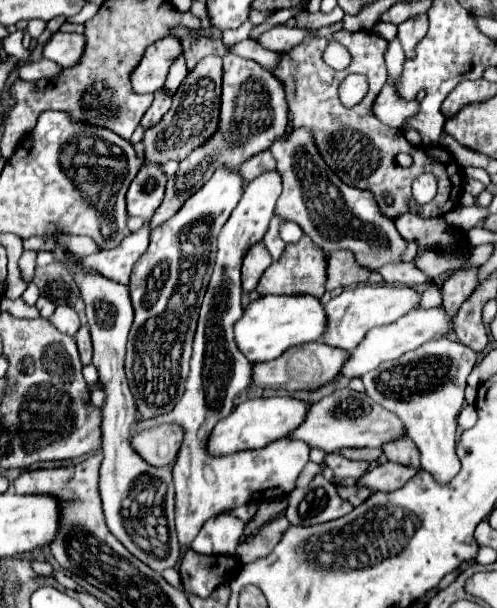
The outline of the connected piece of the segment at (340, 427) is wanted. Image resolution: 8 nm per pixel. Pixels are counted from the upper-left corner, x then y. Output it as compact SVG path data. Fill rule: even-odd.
M341 388L321 398L319 402L313 402L307 410L303 424L299 424L299 428L295 428L295 432L291 432L287 438L303 440L305 444L309 444L309 448L319 448L323 452L337 452L345 446L381 448L385 442L399 438L403 434L405 434L403 424L393 412L375 404L367 394Z

